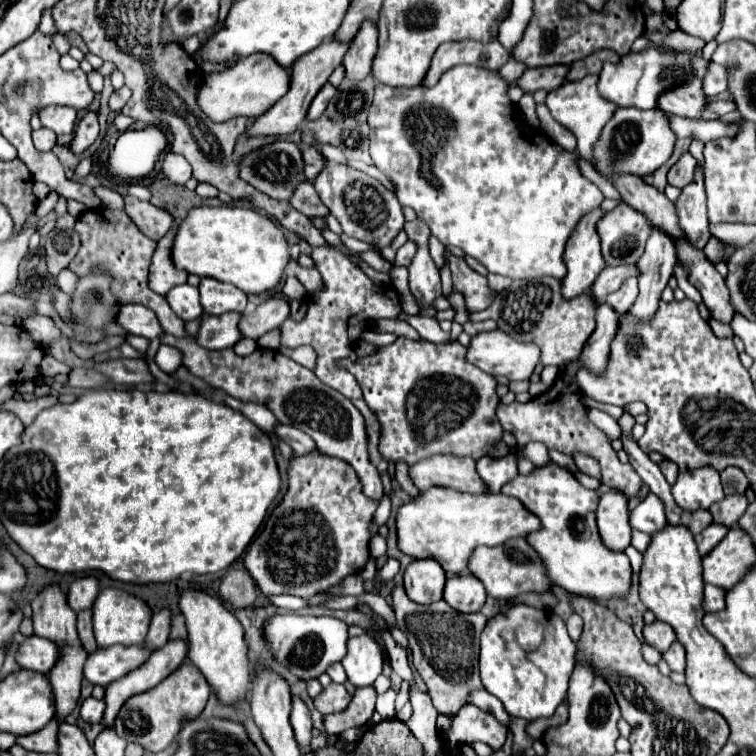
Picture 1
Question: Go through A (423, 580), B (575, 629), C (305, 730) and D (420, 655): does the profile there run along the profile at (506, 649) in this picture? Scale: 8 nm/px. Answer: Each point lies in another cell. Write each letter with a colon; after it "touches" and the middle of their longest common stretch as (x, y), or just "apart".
A: apart
B: touches (569, 634)
C: apart
D: touches (478, 655)

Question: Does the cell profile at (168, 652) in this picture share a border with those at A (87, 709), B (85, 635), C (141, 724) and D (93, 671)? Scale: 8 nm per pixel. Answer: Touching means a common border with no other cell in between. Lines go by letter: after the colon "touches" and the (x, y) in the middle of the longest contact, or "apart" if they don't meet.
A: touches (103, 710)
B: apart
C: touches (144, 691)
D: touches (131, 670)

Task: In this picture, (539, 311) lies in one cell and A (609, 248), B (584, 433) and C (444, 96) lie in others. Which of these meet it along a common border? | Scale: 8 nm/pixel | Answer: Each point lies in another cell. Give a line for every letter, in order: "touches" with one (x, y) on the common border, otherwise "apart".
A: apart
B: touches (569, 362)
C: touches (536, 277)

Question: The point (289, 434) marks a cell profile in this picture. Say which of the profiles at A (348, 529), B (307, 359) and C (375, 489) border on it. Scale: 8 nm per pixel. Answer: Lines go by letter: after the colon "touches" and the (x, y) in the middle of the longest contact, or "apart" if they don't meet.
A: touches (305, 455)
B: apart
C: touches (302, 431)

